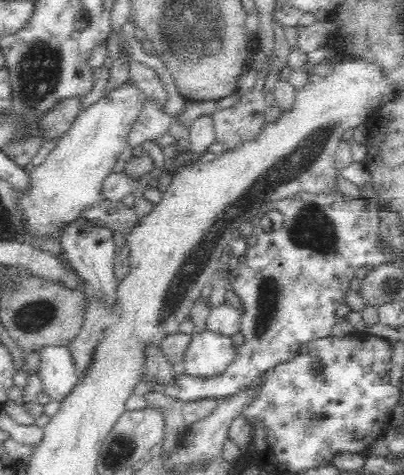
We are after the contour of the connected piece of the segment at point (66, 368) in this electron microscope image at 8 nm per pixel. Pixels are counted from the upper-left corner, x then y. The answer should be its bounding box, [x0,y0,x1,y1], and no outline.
[38,346,81,402]

